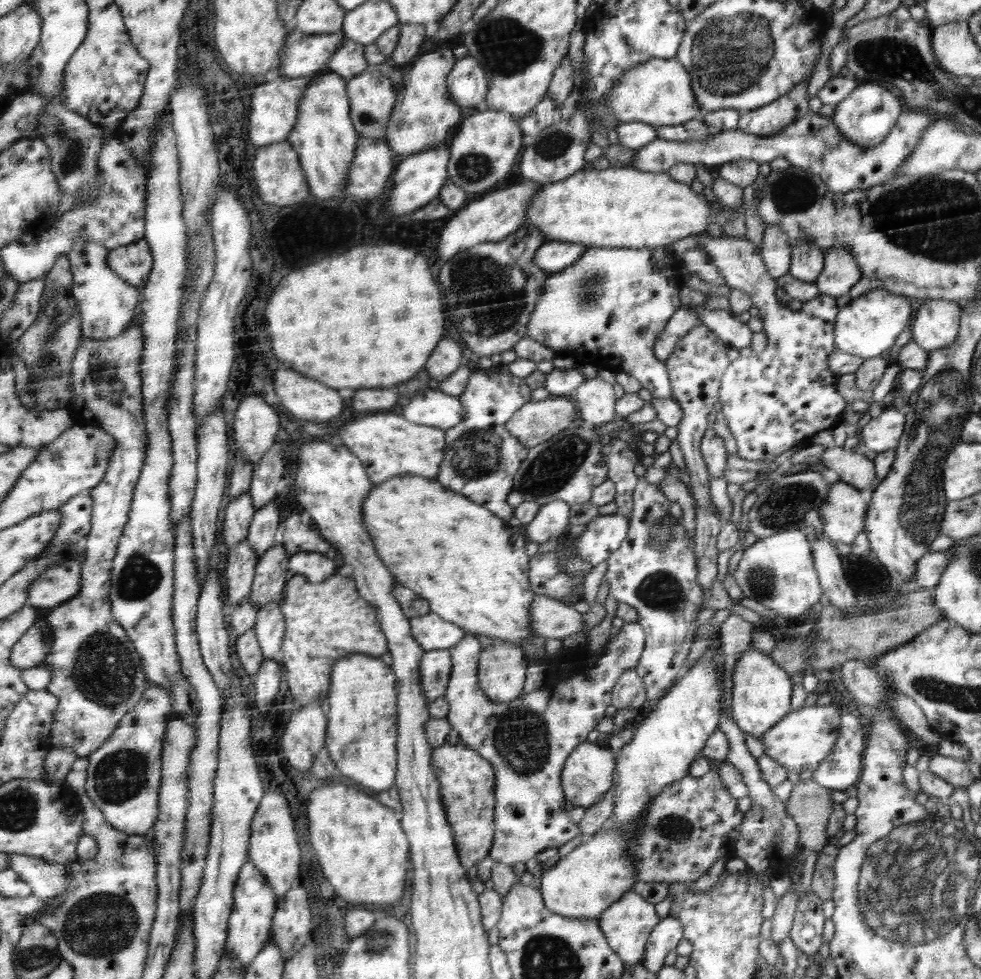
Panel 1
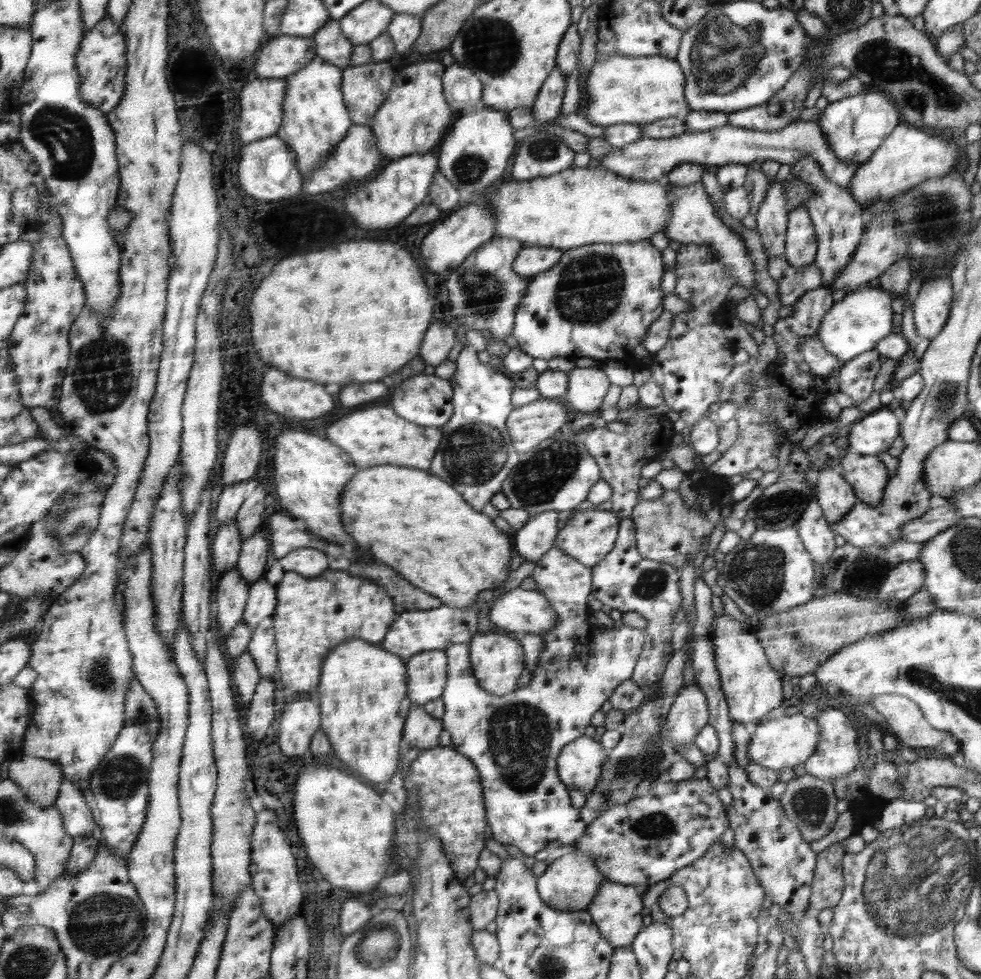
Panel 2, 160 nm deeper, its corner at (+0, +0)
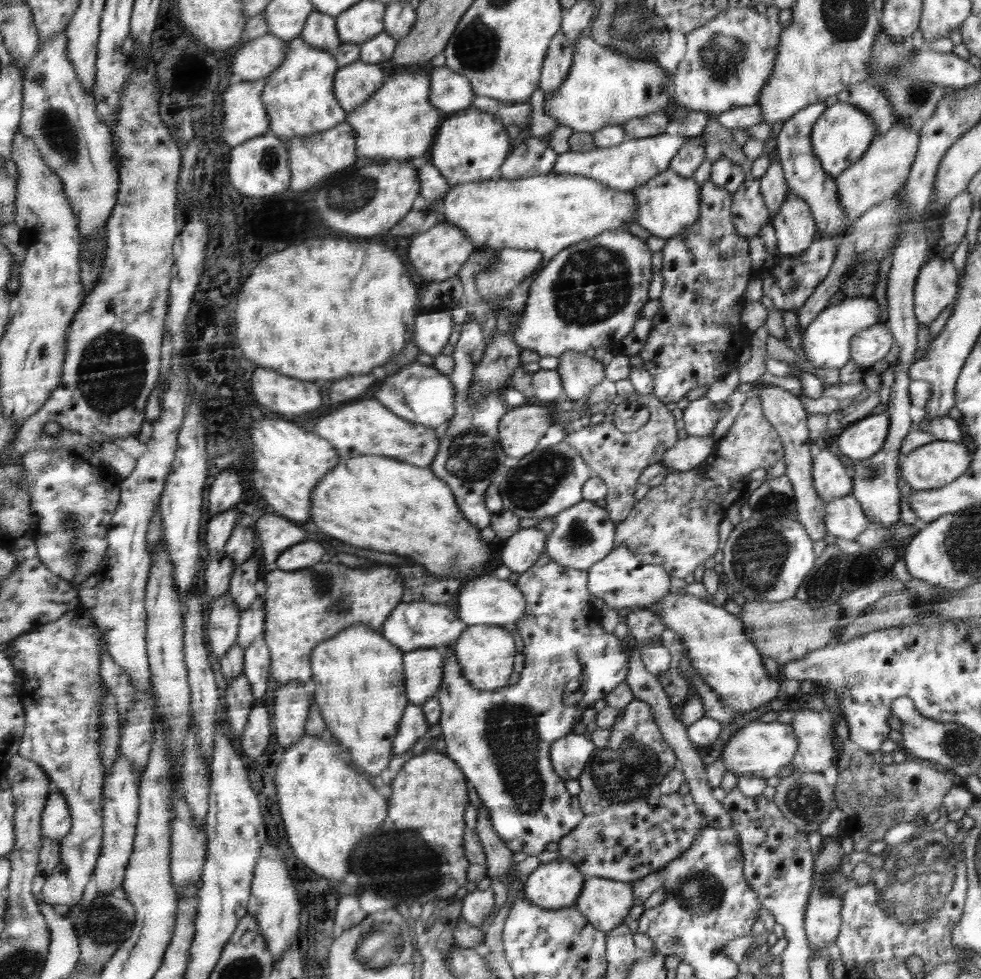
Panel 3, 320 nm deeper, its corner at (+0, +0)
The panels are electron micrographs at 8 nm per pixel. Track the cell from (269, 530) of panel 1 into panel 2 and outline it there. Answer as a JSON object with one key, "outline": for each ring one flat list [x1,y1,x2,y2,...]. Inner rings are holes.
{"outline":[[263,524,250,538,246,538,241,546,240,560,235,568,240,570,248,585,262,578,268,562,268,540,262,536,266,526]]}

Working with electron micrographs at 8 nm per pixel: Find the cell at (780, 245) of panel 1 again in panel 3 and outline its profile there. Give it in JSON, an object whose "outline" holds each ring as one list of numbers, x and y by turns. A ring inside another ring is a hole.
{"outline":[[780,120,780,122,775,122,772,125,772,136,769,141,765,142,764,150,764,154,770,158,770,166,759,178,760,192,768,209,768,220,770,223,774,216,778,214,781,204,786,200,786,196,790,194,781,160,776,154,776,138,782,129,784,121]]}

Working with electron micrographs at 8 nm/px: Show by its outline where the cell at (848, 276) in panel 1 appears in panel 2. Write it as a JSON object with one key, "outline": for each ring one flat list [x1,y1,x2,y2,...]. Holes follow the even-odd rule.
{"outline":[[806,155,801,160,799,158,791,166,793,166,793,174,800,175,805,182,809,182,809,186,813,187,813,196,806,201,805,207,817,238,816,268,822,273,822,287,829,288,834,280,838,280,839,272,846,270,846,264,850,262,852,254,856,252,862,240,863,210,846,187,840,186,823,175,823,170,811,156]]}

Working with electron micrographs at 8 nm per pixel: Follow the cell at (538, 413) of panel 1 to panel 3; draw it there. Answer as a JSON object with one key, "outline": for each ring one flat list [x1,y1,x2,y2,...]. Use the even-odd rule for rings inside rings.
{"outline":[[535,401,511,407,500,422,501,447,510,458,521,459,534,450,550,424,544,403]]}

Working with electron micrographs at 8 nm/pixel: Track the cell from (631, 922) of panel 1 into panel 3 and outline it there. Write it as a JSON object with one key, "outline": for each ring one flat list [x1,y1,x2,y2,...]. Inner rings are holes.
{"outline":[[588,877,585,878,584,890,580,894,580,898,574,906,582,911,587,919,598,930,616,929,618,925,622,925,622,920,628,916,630,908,636,906,634,899,634,890,631,882,617,881,604,877]]}

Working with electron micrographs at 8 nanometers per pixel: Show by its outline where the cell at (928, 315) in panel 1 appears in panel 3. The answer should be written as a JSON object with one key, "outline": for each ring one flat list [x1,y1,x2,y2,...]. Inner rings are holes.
{"outline":[[933,253,919,272,914,288,914,310,920,325,930,325,946,306,957,299,960,274,952,260]]}

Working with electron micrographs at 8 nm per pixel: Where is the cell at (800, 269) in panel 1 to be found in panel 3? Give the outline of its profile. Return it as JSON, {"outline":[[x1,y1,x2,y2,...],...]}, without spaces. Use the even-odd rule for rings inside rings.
{"outline":[[790,193,771,222,778,238,777,252,796,256,810,248,816,234,814,218,808,203]]}

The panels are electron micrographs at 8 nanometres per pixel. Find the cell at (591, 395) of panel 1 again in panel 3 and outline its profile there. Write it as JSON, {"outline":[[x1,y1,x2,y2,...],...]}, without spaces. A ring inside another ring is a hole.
{"outline":[[570,351,562,354,556,371,562,379,563,398,568,400,585,400,605,380,605,366,583,352]]}

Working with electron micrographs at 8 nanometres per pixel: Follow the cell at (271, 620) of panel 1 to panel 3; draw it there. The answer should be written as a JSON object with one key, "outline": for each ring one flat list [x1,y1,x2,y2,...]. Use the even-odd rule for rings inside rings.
{"outline":[[259,638,245,650,243,658,243,673,252,685,252,691,256,703,262,702,268,690,268,677,270,659,269,647,265,639]]}

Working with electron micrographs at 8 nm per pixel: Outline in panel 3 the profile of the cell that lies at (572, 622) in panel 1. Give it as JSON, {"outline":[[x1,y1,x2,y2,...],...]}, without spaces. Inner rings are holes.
{"outline":[[481,574,472,581,461,584,458,593,458,613,467,626,512,625,525,611,525,598,509,579,500,580,494,574]]}

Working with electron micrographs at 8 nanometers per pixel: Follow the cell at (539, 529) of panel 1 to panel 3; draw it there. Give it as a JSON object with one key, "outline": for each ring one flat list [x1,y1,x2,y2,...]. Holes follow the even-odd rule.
{"outline":[[522,528,504,541,502,564,511,572,528,570,545,552,546,533,539,528]]}

